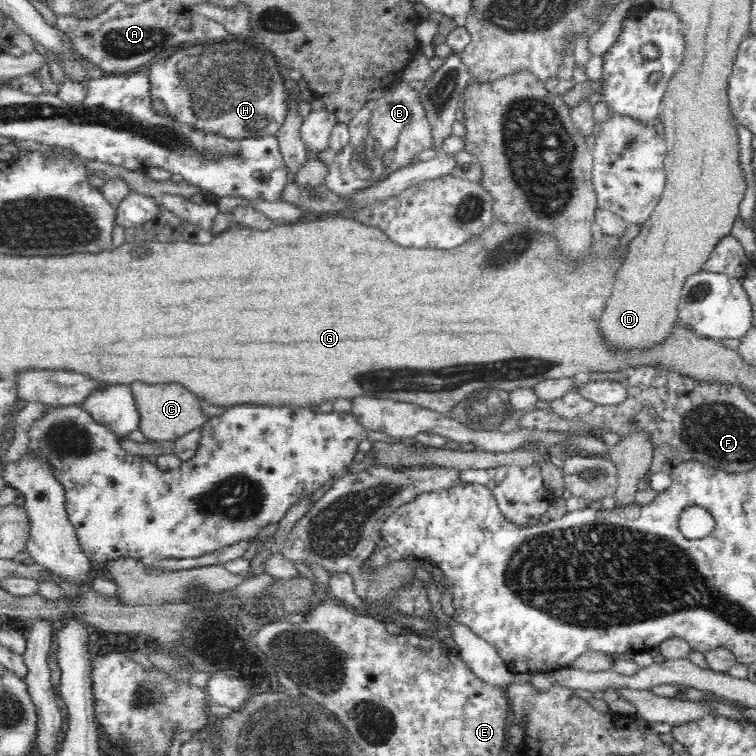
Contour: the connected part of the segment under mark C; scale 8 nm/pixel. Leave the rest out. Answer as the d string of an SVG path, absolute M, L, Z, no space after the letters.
M132 382L130 391L140 413L140 431L148 441L170 442L178 440L180 436L202 429L209 419L200 406L200 398L187 388L176 383L146 384L145 382Z

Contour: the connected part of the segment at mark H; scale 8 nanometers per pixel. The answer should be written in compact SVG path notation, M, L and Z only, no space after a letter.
M234 38L218 44L179 49L165 58L152 61L146 69L152 98L162 100L167 113L178 121L205 131L214 131L228 138L276 135L279 126L286 118L287 92L276 58L265 50L263 45L262 41L250 40L250 38L246 40Z

